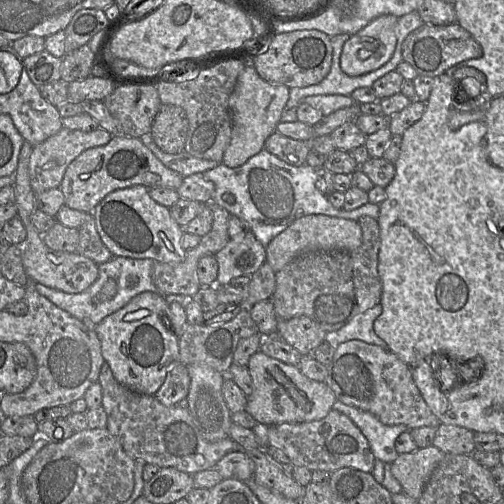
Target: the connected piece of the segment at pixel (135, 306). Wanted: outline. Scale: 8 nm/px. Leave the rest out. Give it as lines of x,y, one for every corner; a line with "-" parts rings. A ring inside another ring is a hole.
142,292
96,325
101,353
114,377
129,389
155,395
172,365
180,363
178,337
169,327
169,303
158,292

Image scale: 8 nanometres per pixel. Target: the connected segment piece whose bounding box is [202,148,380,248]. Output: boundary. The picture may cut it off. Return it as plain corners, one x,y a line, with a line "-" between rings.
265,148
241,166
229,168
221,162
202,174
205,179
213,182
215,187
211,203
221,206
231,216
245,221
265,248
275,236
303,216
323,214
355,221
362,216
377,220
379,216
379,205
370,202
351,211
336,209
327,196
316,188
315,168
307,163
301,166
289,165

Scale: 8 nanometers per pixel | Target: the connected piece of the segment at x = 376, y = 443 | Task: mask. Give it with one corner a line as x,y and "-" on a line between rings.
337,400
332,409
349,417
365,436
370,450
376,458
371,474
376,482
382,484
384,464
392,463
397,458
395,441
401,433
407,432
408,428
404,425
385,425
373,414
348,406

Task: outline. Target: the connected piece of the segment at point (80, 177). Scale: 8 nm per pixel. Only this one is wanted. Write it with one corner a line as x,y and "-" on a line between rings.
114,135
107,144
89,148
78,155
68,165
59,188
66,206
92,214
95,206
114,190
134,185
177,190
183,178
178,172
164,166
139,138

